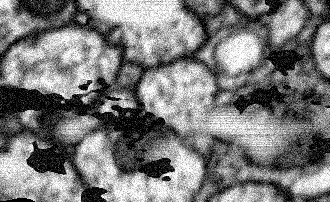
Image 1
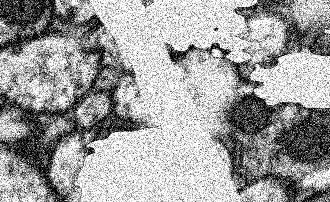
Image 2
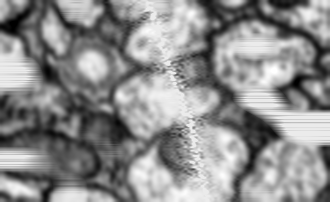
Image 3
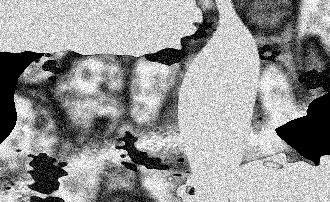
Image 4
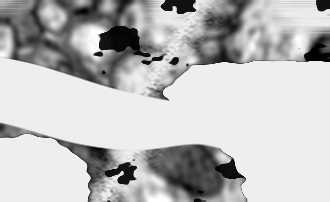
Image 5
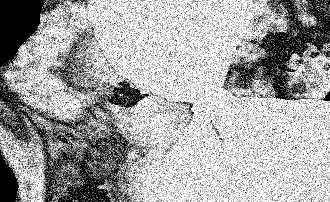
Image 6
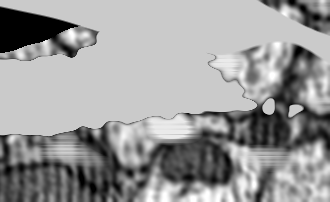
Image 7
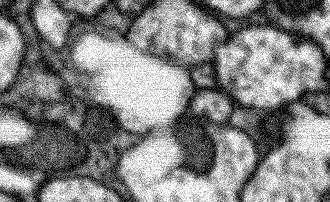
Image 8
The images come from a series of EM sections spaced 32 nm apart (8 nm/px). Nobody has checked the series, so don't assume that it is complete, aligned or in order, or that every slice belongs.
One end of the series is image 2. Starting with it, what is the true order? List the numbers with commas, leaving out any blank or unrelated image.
2, 1, 8, 3, 6, 4, 5, 7

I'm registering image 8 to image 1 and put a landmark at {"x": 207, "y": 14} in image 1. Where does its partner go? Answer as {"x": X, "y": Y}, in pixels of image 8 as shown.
{"x": 130, "y": 12}

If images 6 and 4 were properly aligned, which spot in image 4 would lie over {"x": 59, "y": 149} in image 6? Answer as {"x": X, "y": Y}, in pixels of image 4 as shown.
{"x": 280, "y": 36}

